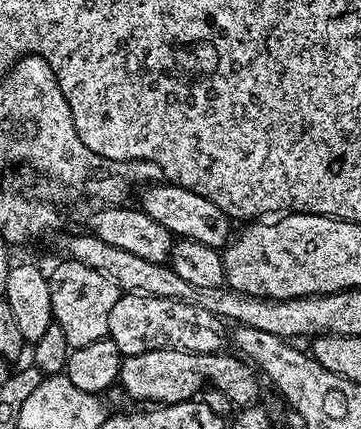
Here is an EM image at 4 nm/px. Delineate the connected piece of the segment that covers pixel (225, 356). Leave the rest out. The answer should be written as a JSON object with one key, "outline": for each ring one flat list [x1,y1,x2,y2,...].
{"outline":[[168,349,125,356,120,363,118,383,132,399,165,404,184,403,209,385,213,390,224,393,231,406,241,409,253,406,259,400,260,383,257,378,257,372,245,360,230,353,192,354,190,351]]}

